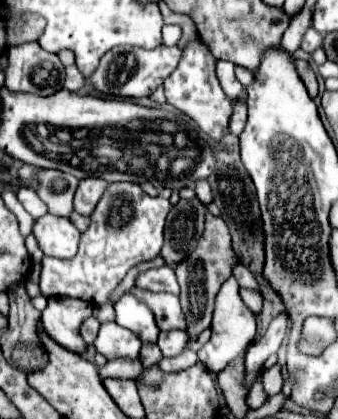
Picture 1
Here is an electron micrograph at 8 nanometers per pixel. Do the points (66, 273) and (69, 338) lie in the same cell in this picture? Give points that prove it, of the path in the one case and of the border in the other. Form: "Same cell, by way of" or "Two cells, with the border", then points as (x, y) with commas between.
Two cells, with the border (48, 298), (70, 297), (75, 299), (82, 299), (84, 302), (92, 303), (94, 306)

